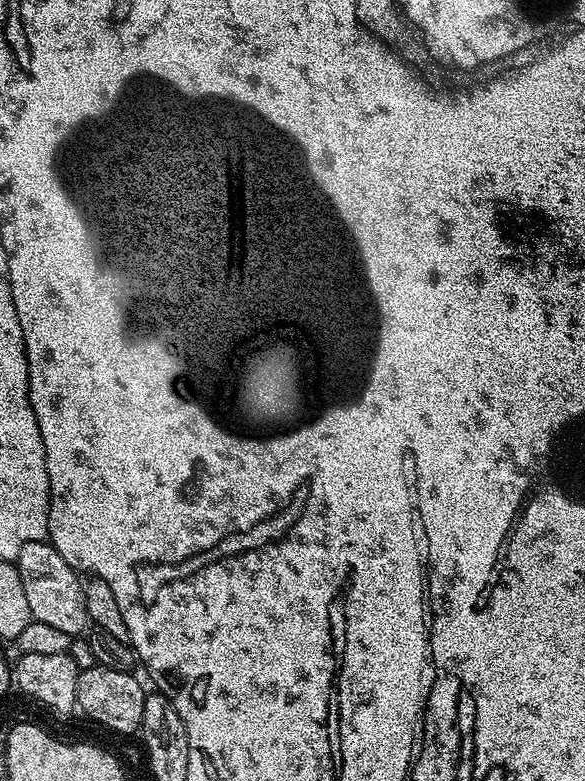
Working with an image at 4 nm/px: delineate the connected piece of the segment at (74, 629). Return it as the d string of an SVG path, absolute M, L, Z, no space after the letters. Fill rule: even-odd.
M47 540L26 542L26 546L22 546L14 563L22 578L22 590L26 590L26 603L30 606L33 620L46 626L54 626L54 630L62 630L62 634L73 638L79 637L89 627L81 577L58 554L58 550L54 550L52 544Z

